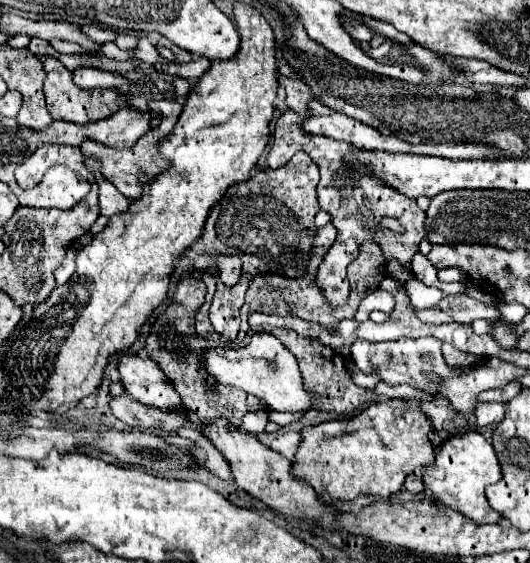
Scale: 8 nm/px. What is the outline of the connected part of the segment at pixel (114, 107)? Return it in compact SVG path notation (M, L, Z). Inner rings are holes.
M44 56L40 58L40 62L44 64L46 70L46 82L44 82L44 94L46 94L46 108L50 110L50 116L54 120L66 120L66 122L74 122L78 126L86 126L104 118L110 118L112 114L116 114L120 108L126 106L126 98L118 92L118 90L78 90L72 82L72 72L56 58Z

